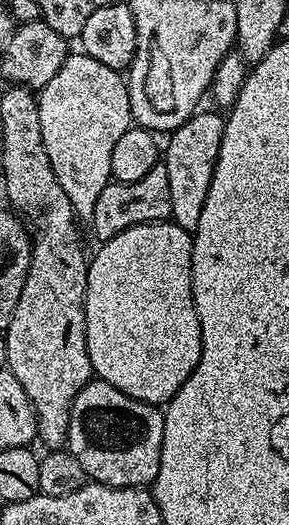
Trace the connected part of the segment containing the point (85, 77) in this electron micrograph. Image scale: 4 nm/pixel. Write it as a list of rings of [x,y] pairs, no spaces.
[[[83,53],[69,54],[67,61],[46,81],[44,87],[39,88],[38,121],[42,121],[42,141],[46,145],[46,153],[50,157],[50,165],[54,169],[54,177],[58,177],[58,185],[62,185],[62,193],[70,197],[72,210],[80,221],[91,220],[94,213],[94,201],[106,189],[108,183],[113,182],[110,173],[110,157],[114,153],[114,145],[126,133],[128,127],[133,126],[130,97],[125,76],[121,72],[102,65],[102,61],[94,61],[94,57]]]

